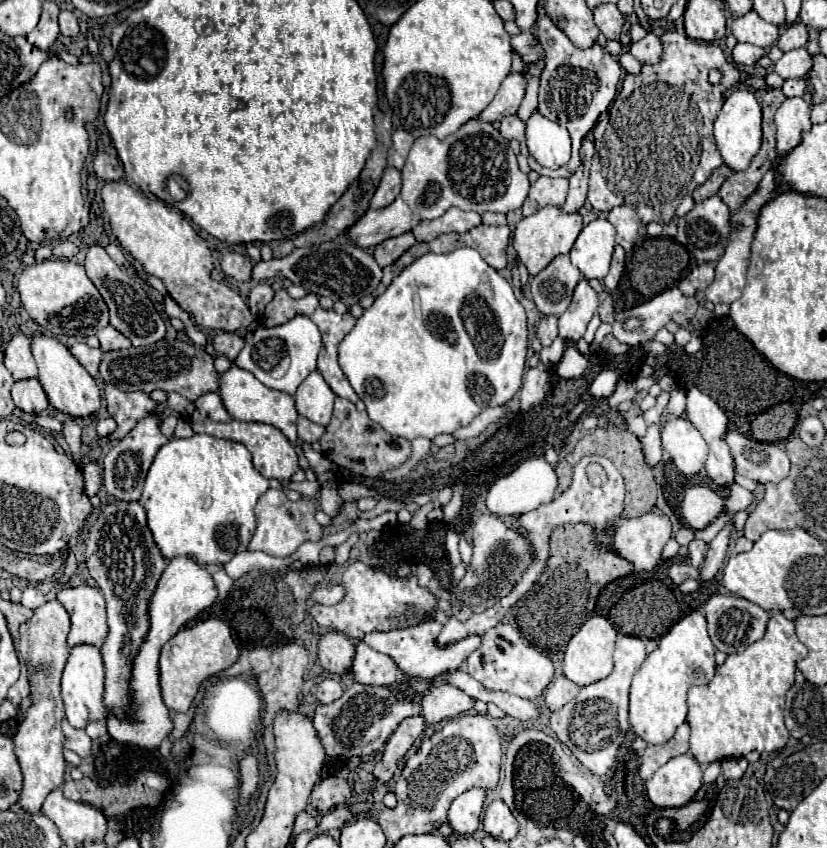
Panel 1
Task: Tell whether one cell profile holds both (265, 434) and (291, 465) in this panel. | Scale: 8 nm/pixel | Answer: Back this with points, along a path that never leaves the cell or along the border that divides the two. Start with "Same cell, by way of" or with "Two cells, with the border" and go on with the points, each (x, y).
Same cell, by way of (275, 435), (293, 456)

